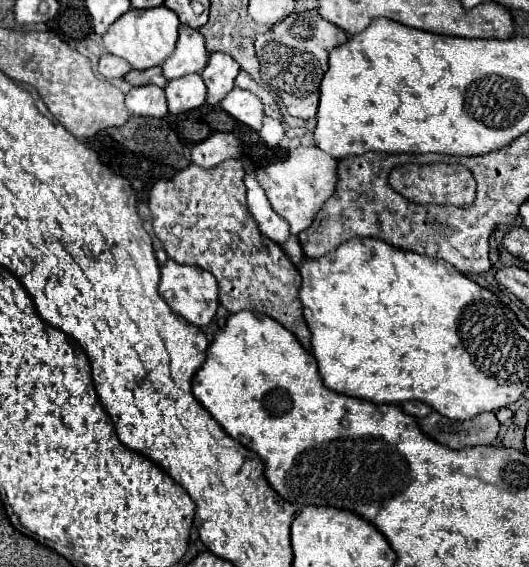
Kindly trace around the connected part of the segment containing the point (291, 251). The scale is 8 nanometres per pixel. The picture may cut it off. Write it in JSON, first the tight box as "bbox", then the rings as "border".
{"bbox":[281,235,303,269],"border":[[[289,235],[287,237],[287,241],[285,243],[281,243],[281,249],[283,249],[283,253],[291,259],[291,263],[299,269],[301,267],[301,257],[303,257],[303,251],[301,251],[301,245],[299,245],[299,241],[297,241],[297,237],[295,235]]]}

